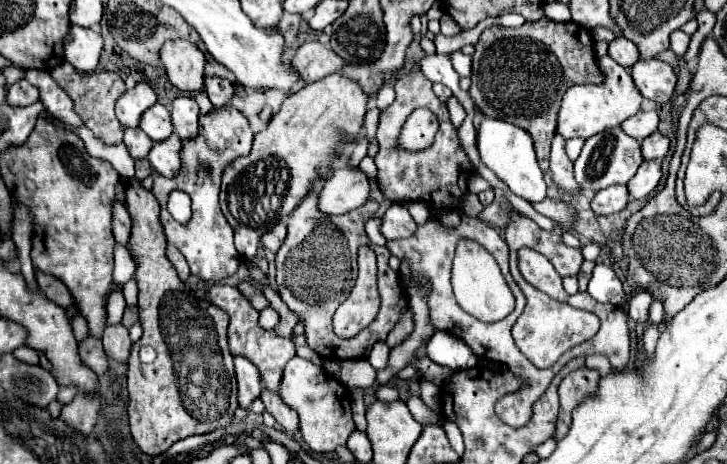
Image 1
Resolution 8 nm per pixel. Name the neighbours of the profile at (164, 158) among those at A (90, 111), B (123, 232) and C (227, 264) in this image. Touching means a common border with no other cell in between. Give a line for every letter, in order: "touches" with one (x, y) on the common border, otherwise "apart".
A: apart
B: apart
C: touches (179, 168)

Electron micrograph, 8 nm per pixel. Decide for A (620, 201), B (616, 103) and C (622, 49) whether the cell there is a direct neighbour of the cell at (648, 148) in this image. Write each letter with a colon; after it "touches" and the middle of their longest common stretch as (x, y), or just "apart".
A: apart
B: apart
C: apart

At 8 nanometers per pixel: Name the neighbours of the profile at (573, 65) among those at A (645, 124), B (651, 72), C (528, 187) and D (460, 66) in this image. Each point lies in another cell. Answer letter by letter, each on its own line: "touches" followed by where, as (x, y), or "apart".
A: apart
B: apart
C: touches (525, 131)
D: touches (471, 66)

